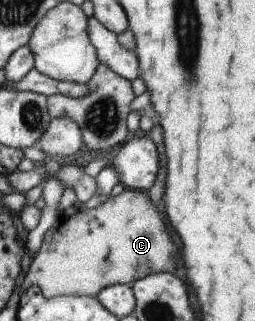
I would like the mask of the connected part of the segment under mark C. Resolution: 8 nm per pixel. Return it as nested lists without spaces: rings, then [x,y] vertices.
[[[124,189],[116,196],[109,196],[106,202],[94,208],[76,202],[58,211],[55,223],[44,232],[40,248],[32,257],[19,292],[24,292],[30,286],[38,286],[44,298],[64,295],[95,297],[106,286],[130,285],[150,274],[173,273],[176,251],[176,246],[168,236],[162,218],[146,191]]]

